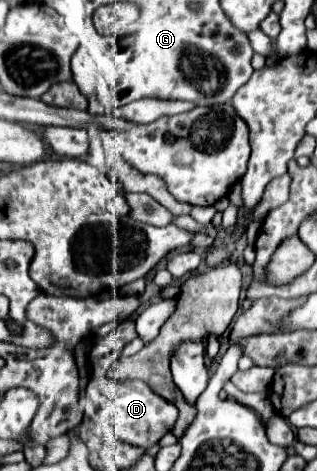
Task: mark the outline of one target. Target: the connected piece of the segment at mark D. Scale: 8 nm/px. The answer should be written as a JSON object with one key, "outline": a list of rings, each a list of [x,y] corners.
{"outline":[[[93,377],[87,385],[89,399],[99,407],[99,411],[107,413],[111,425],[121,441],[149,449],[169,431],[169,427],[177,419],[177,407],[159,397],[149,389],[147,383],[135,381],[113,381],[109,377]]]}

